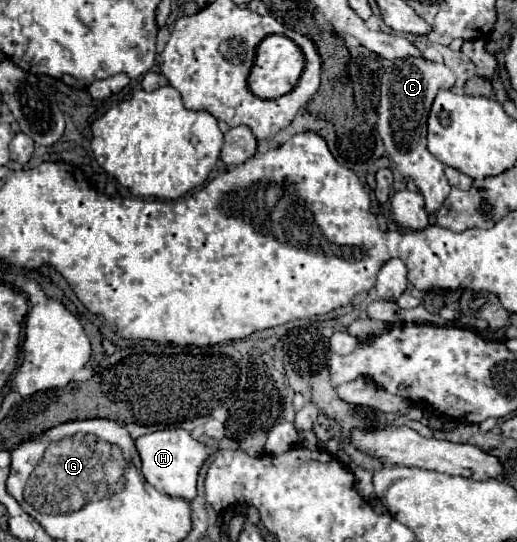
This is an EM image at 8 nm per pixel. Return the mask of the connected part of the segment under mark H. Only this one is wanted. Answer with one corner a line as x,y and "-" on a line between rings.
169,427
149,435
143,435
135,441
137,453
141,457
143,463
143,475
145,479
161,493
169,495
169,497
181,497
191,501
197,495
197,473
203,465
203,461
207,459
207,451
205,447
195,441
189,431
181,429
181,427

